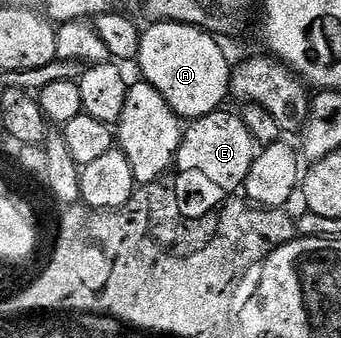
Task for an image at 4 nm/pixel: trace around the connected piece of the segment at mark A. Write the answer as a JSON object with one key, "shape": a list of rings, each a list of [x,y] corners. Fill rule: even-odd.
{"shape":[[[158,21],[150,26],[150,29],[142,32],[135,62],[136,68],[141,68],[143,80],[155,87],[155,91],[167,99],[167,103],[182,119],[196,119],[216,113],[226,104],[225,97],[227,101],[230,96],[231,61],[225,58],[221,50],[222,42],[204,29],[178,21]]]}

